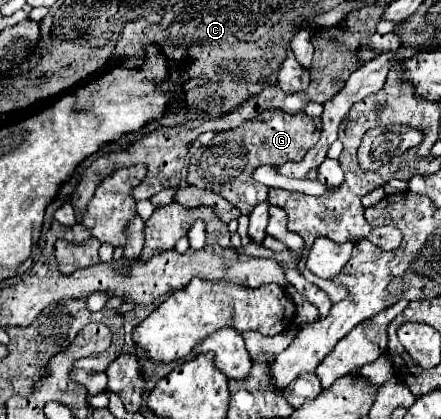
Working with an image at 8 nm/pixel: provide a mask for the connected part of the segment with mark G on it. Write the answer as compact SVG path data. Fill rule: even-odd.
M267 109L263 113L259 113L255 119L249 119L245 121L243 125L239 125L237 129L231 129L231 131L219 131L211 143L207 147L199 147L193 155L191 155L191 163L189 163L189 175L187 175L187 181L189 185L195 185L195 187L203 187L203 189L211 189L215 193L219 193L221 197L225 197L227 201L231 201L241 213L251 213L253 207L259 203L259 201L265 201L267 199L267 187L261 187L261 185L255 185L253 177L251 177L251 171L259 165L279 165L279 163L285 163L285 161L301 161L303 155L319 141L321 137L321 129L323 129L323 121L321 117L309 117L305 113L295 113L295 115L289 115L281 109Z

